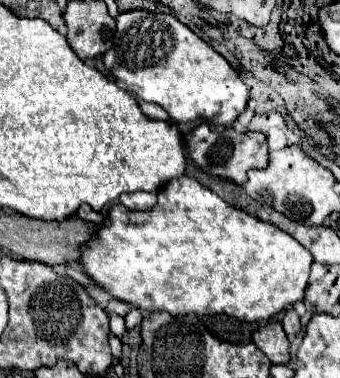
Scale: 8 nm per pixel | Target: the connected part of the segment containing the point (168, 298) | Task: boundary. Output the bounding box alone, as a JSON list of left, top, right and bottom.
[82,177,312,323]

